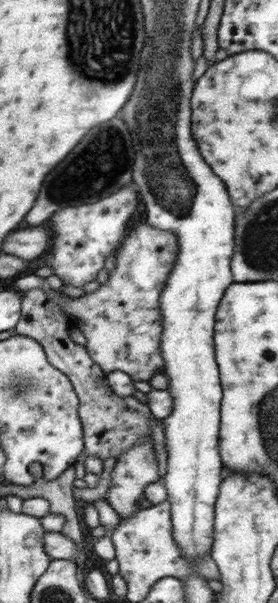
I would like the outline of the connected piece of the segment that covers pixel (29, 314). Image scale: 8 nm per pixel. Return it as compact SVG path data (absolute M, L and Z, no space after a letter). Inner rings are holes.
M28 289L22 292L22 309L20 321L16 325L18 335L34 338L44 346L49 361L56 369L62 371L70 378L74 389L80 397L81 424L84 426L85 451L87 455L100 458L104 461L108 457L118 458L126 453L132 445L136 445L140 438L150 436L152 430L150 419L158 421L163 426L163 419L157 418L150 413L148 404L140 402L132 397L118 397L110 388L107 374L102 368L94 363L87 349L76 344L69 336L66 319L62 313L46 312L46 305L51 297L42 289Z

